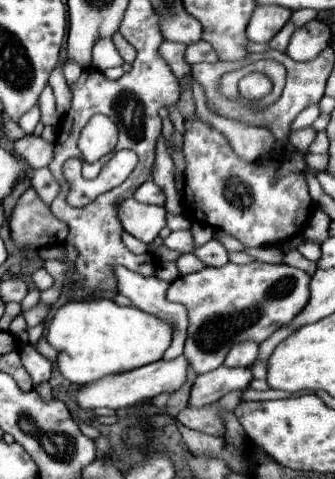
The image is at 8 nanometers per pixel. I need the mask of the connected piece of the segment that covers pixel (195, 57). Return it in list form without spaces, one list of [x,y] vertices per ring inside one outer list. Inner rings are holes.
[[[199,40],[195,44],[189,44],[185,50],[185,60],[187,64],[197,64],[197,62],[217,62],[217,54],[213,54],[211,44],[205,40]]]

